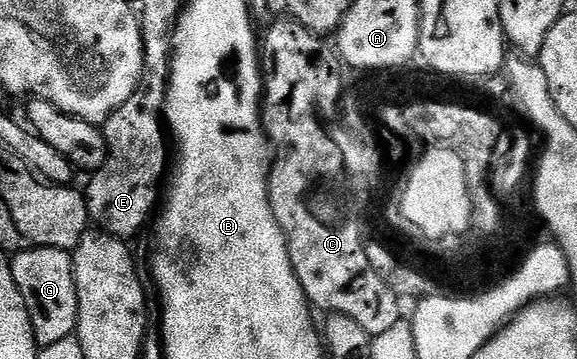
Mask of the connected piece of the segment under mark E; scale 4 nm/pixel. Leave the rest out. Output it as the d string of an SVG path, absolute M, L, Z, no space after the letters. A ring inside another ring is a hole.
M139 89L137 94L128 99L105 122L104 133L112 147L110 159L99 170L89 175L90 183L84 186L91 223L99 231L123 240L131 240L130 238L136 237L145 228L150 213L153 210L155 213L159 205L160 191L168 174L168 166L166 170L168 130L164 125L164 110L161 105L150 106L150 102L157 100L158 94L154 90L146 89Z

